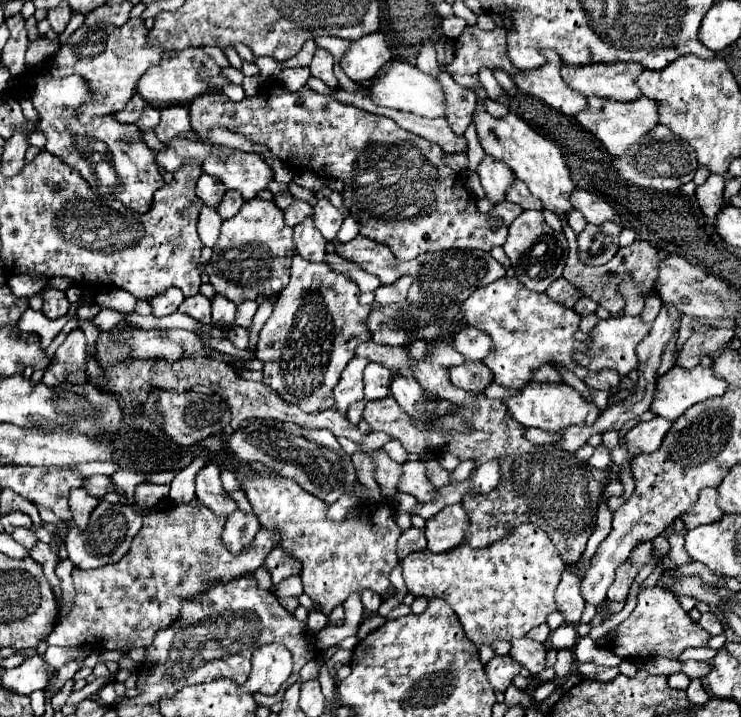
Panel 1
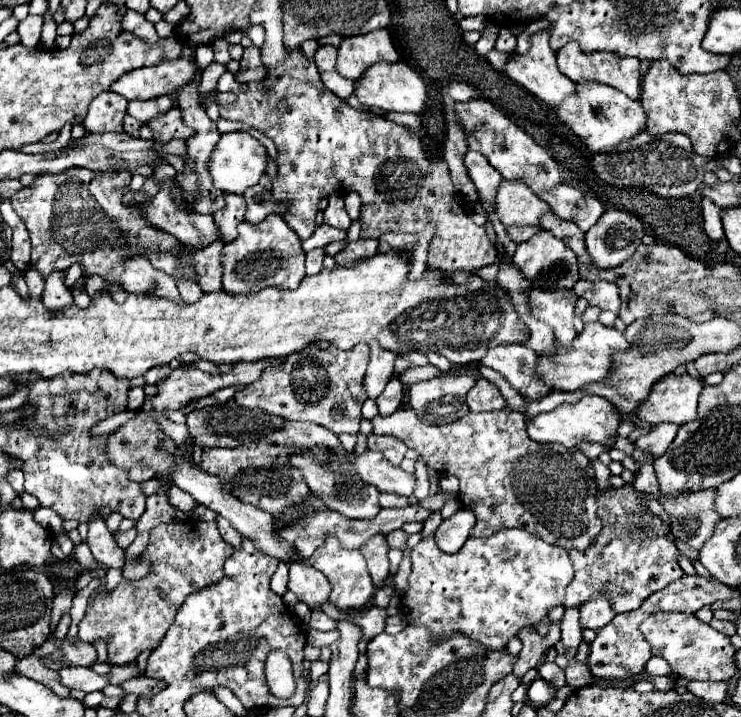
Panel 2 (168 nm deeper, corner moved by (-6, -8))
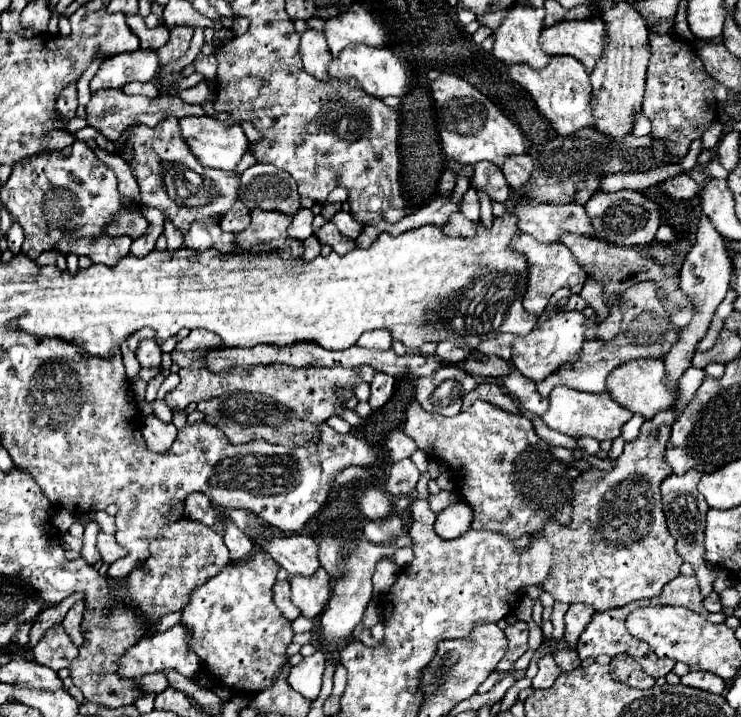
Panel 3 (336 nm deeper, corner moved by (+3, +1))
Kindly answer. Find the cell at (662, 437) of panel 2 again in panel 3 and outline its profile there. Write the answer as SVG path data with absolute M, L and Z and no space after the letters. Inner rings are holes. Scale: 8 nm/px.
M690 368L684 376L682 376L682 382L680 382L680 390L682 390L682 402L678 406L678 412L684 410L684 406L688 404L688 400L694 396L694 392L698 390L698 386L702 384L702 380L706 378L706 372L700 370L700 368Z

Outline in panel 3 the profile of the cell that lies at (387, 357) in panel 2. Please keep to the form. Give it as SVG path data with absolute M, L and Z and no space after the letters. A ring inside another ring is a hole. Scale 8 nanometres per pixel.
M386 330L364 332L362 338L358 340L358 346L362 346L362 348L374 348L374 350L390 350L392 336Z

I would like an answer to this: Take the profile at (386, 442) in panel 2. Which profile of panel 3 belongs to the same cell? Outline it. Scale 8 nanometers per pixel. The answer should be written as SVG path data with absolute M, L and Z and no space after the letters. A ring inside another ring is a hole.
M402 430L390 432L390 436L386 436L386 452L388 452L390 462L410 458L416 450L418 450L416 442L410 436L406 436Z

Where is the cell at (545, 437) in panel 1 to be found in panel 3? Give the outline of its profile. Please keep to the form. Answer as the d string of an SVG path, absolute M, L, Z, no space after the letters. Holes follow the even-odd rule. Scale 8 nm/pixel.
M634 414L633 417L622 427L621 437L626 441L635 440L645 419L639 414Z

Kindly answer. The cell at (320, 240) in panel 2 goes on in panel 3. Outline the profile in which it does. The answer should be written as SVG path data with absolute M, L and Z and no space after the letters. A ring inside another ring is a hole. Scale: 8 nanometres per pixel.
M340 210L336 216L334 216L334 220L332 220L336 226L338 226L338 230L344 234L344 236L348 236L348 238L352 238L352 240L356 240L358 238L358 234L362 232L362 224L358 224L352 216L350 216L350 212L344 212L344 210Z

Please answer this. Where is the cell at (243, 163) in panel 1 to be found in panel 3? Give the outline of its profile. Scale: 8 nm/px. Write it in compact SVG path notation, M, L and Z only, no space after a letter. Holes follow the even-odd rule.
M186 116L186 118L182 118L180 120L180 136L184 138L190 152L198 158L198 162L202 166L218 168L218 170L230 170L230 172L236 170L240 158L246 152L246 144L248 144L248 138L240 126L224 124L220 120L214 120L212 116L202 116L202 118Z

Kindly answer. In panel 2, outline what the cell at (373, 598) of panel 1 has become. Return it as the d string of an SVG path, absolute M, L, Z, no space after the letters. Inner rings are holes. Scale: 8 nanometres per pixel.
M381 587L381 589L377 589L375 591L375 597L373 597L373 605L379 607L379 609L385 609L393 593L395 593L393 587Z

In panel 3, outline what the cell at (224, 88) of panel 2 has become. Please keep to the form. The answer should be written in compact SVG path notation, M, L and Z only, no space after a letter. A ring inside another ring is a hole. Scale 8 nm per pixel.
M204 56L200 62L200 72L204 74L204 78L214 78L218 70L218 62L216 56Z

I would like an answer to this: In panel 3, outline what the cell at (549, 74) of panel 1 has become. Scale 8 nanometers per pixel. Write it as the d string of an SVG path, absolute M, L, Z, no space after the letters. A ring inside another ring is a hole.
M530 4L512 6L498 30L492 32L492 54L508 64L524 62L532 68L544 68L548 64L548 54L538 44L540 32L544 28L542 20L544 8L532 8Z

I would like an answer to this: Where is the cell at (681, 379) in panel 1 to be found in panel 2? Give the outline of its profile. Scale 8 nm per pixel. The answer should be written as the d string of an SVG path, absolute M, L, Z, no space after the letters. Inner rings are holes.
M669 373L653 385L649 397L639 405L637 417L649 425L689 423L697 417L697 399L703 385L703 379L693 379L687 373Z

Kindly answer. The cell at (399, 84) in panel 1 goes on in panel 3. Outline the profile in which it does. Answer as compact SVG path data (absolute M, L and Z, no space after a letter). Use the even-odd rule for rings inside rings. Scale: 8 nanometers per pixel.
M350 44L348 48L344 48L336 58L332 58L328 72L334 78L342 78L342 76L356 78L360 82L360 86L364 88L364 92L368 92L376 98L404 96L406 84L408 84L408 74L406 74L404 64L390 50L370 48L366 44Z

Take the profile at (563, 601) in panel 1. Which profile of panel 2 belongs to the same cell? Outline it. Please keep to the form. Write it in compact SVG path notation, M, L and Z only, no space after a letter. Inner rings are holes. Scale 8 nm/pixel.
M579 607L565 609L563 621L561 621L561 643L569 649L567 657L575 657L575 651L583 639L583 627L579 621Z

